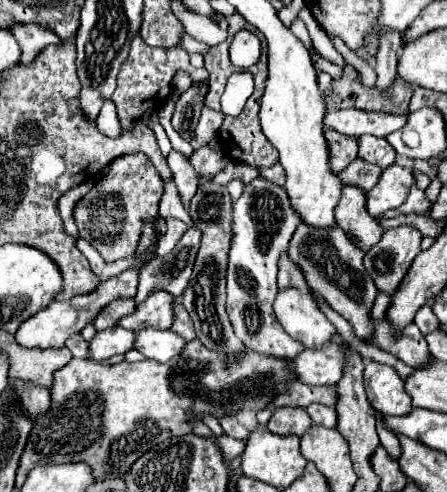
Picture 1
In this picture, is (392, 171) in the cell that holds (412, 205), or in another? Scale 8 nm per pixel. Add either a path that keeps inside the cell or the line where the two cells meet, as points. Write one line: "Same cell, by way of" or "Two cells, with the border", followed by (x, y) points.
Two cells, with the border (380, 217), (387, 210), (398, 208), (401, 204), (404, 204), (404, 201), (408, 198), (408, 193), (416, 187)

